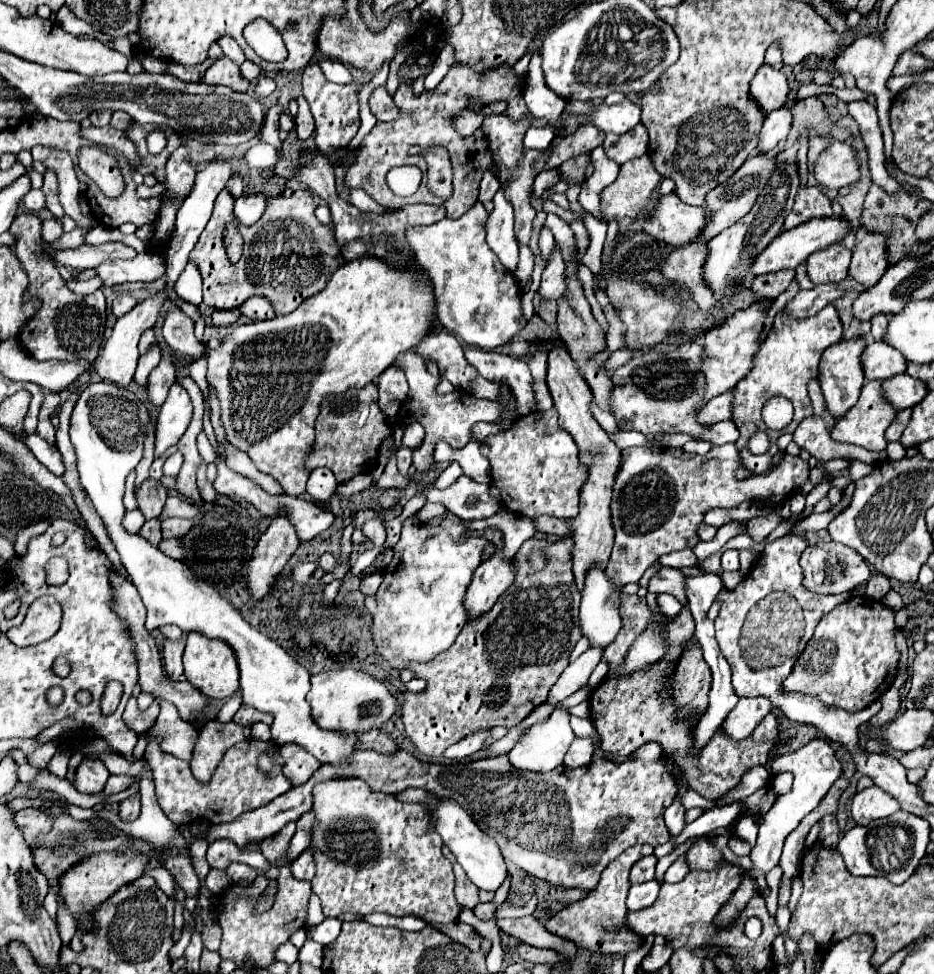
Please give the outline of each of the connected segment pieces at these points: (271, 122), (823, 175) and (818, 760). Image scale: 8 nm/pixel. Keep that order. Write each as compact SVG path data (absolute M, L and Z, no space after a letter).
M276 104L276 106L272 106L272 108L266 112L264 126L262 126L262 134L260 134L262 142L266 142L266 144L274 144L274 146L282 146L282 142L280 142L280 138L278 138L278 132L280 132L278 118L280 118L282 110L284 110L284 108L282 108L280 104Z
M832 140L830 146L814 162L814 178L820 186L840 190L842 186L856 184L860 178L854 148L846 142Z
M824 738L812 740L806 746L802 746L800 750L796 750L796 752L786 752L782 756L776 756L774 760L770 760L770 770L772 772L792 772L794 774L794 784L792 784L792 790L786 792L784 796L778 796L778 800L774 802L774 806L764 814L764 818L760 822L758 842L756 842L756 846L750 852L754 870L746 872L746 878L742 878L742 884L736 890L736 894L732 896L732 900L726 902L726 906L718 912L716 924L720 928L730 926L730 922L734 922L734 918L740 914L740 910L746 906L746 902L752 896L764 892L764 888L766 888L764 874L768 870L772 870L774 866L778 866L778 860L780 860L780 854L782 854L782 846L784 846L786 836L792 830L796 830L796 826L800 824L800 820L820 804L820 800L824 798L824 794L830 790L830 786L842 776L842 764L836 758L836 754L834 754L832 746L828 744L828 740L824 740Z

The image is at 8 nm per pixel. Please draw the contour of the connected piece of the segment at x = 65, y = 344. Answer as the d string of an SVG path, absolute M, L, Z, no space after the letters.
M20 214L14 218L10 232L18 238L14 252L30 278L30 298L40 298L40 312L22 328L18 340L24 350L38 360L58 358L58 360L78 360L78 358L96 358L102 344L104 322L106 322L106 302L102 290L96 290L88 298L74 294L62 276L58 274L56 262L46 256L40 236L40 218L36 214Z

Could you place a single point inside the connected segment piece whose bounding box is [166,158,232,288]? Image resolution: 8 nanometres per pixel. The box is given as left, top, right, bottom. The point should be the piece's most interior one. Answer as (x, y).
(195, 211)

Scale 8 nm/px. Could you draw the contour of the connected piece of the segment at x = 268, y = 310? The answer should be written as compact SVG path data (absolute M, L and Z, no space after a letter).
M250 298L240 312L244 316L248 316L250 320L266 320L266 318L274 318L274 308L270 302L264 302L262 298Z

